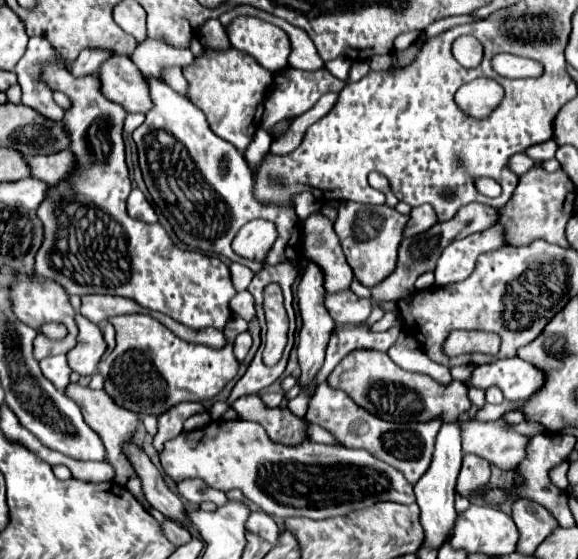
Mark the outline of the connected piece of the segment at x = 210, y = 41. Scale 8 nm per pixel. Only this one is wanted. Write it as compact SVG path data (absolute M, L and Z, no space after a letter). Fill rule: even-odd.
M209 19L201 27L201 45L207 49L215 49L215 51L225 51L231 47L227 31L217 19Z

